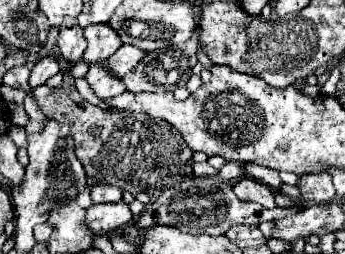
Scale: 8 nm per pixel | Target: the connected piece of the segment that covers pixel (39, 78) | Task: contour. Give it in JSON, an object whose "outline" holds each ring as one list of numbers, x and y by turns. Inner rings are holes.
{"outline":[[44,57,42,61,38,61,30,73,30,87,38,87,38,85,44,85,52,75,56,75,60,69,58,69,58,63,54,57]]}

